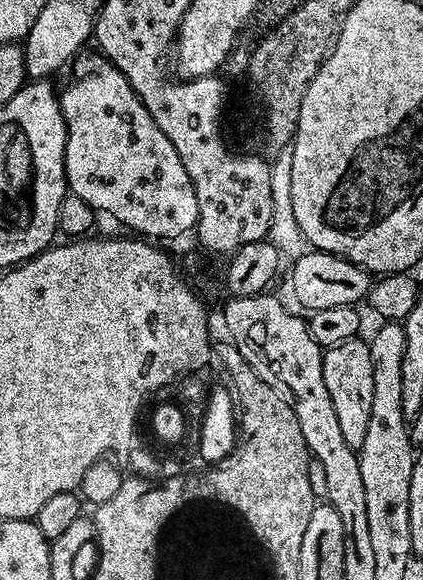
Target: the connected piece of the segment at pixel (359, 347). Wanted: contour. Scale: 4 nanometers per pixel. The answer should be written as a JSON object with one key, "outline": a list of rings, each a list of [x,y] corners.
{"outline":[[[350,337],[345,343],[326,350],[323,354],[323,374],[329,399],[333,399],[333,412],[341,426],[341,439],[345,439],[345,443],[357,451],[365,443],[365,431],[369,431],[369,415],[373,411],[373,359],[370,344],[359,337]]]}

